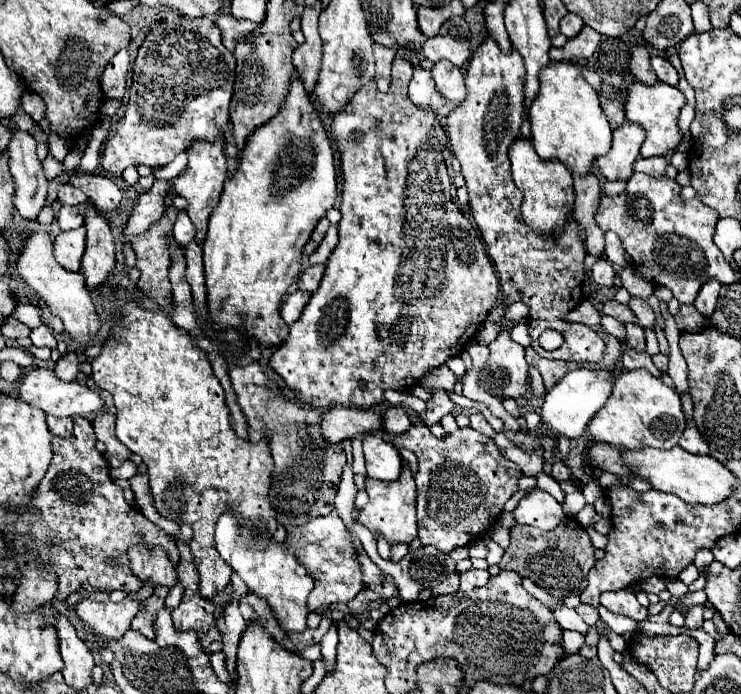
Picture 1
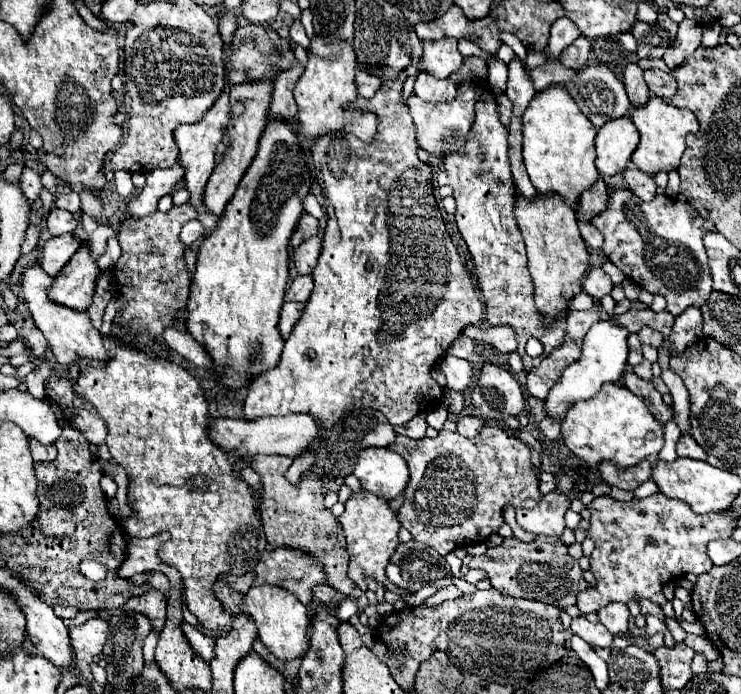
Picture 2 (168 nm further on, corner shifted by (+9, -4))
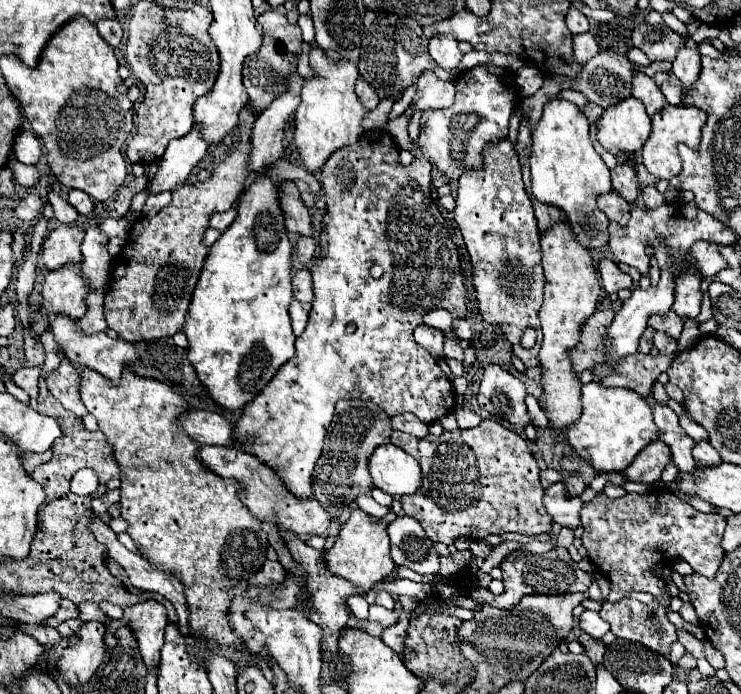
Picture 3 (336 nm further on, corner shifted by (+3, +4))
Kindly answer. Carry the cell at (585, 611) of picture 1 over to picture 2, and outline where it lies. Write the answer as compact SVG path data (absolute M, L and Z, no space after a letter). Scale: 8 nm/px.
M584 616L572 618L570 630L578 636L582 636L586 642L590 642L594 648L610 647L613 643L614 636L602 624L592 624Z

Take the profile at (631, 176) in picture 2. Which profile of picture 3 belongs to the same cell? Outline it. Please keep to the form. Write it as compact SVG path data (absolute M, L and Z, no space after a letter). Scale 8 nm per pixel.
M648 186L648 188L642 188L642 204L646 208L658 208L660 204L664 204L664 196L656 190L656 186Z

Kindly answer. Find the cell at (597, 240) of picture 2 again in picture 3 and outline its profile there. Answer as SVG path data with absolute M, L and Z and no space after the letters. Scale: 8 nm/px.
M550 100L544 106L542 120L532 132L532 194L536 200L548 206L556 206L566 212L576 242L588 250L600 250L608 244L608 224L604 212L596 206L598 196L608 194L610 170L594 150L590 140L590 126L586 116L566 100Z

